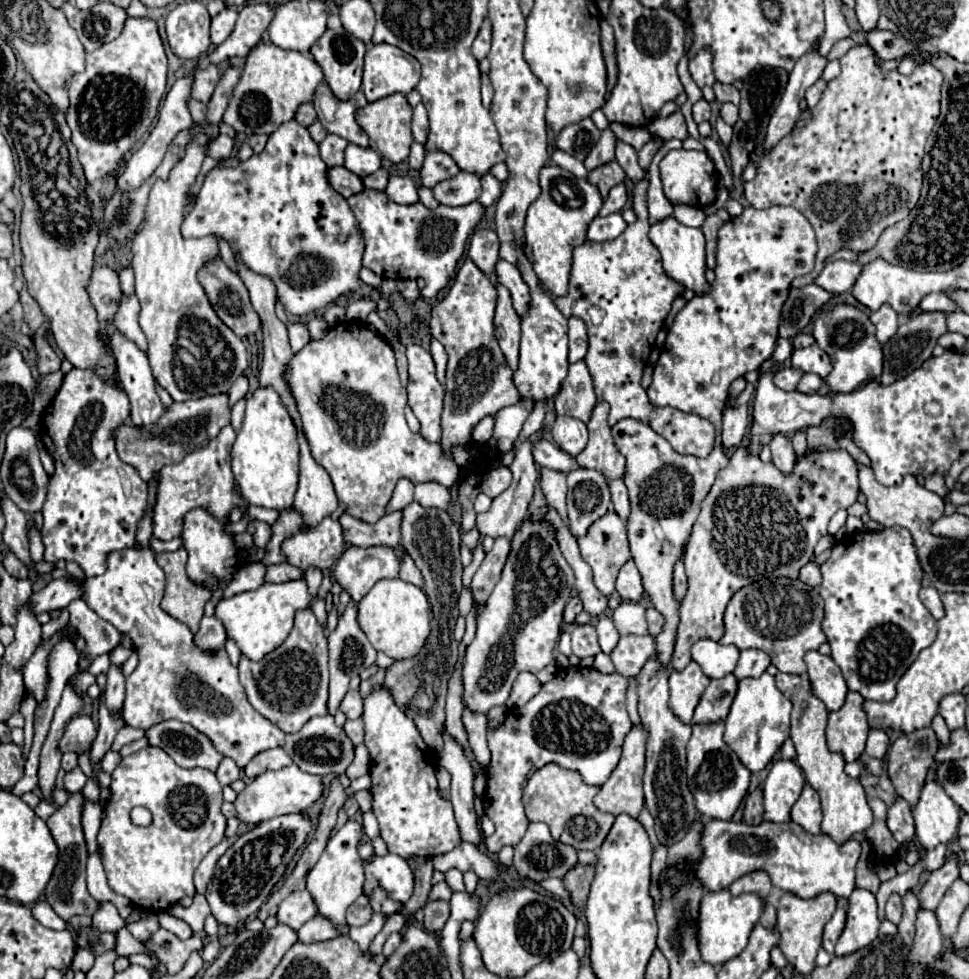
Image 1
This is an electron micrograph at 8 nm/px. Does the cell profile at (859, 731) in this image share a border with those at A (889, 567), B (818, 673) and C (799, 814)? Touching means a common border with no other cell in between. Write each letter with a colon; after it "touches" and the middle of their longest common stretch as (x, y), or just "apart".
A: touches (857, 693)
B: touches (842, 704)
C: apart

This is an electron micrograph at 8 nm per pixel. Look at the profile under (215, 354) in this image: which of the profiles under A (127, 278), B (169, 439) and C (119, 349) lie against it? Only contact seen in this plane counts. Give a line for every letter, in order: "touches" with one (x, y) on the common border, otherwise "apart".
A: touches (133, 276)
B: touches (201, 397)
C: touches (150, 367)

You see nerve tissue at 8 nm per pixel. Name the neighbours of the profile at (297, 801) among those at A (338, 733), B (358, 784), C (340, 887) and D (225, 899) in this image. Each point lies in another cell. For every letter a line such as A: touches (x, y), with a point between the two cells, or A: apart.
A: touches (306, 770)
B: apart
C: apart
D: touches (280, 816)

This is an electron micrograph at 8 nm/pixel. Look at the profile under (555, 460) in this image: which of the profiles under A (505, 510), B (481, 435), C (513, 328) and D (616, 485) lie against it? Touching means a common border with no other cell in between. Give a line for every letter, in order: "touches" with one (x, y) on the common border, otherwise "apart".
A: touches (533, 455)
B: apart
C: apart
D: apart

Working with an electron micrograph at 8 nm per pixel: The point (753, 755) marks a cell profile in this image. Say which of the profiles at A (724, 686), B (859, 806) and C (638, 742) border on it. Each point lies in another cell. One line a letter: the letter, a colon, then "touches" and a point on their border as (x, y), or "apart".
A: touches (733, 700)
B: touches (786, 697)
C: apart

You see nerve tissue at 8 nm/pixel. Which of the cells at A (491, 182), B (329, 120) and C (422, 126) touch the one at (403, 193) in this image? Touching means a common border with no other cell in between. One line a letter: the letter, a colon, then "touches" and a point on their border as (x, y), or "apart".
A: apart
B: apart
C: apart

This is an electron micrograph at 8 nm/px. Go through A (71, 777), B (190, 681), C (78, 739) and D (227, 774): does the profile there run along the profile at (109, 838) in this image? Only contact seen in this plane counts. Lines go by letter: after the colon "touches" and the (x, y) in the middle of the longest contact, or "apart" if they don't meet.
A: apart
B: apart
C: apart
D: touches (217, 779)

